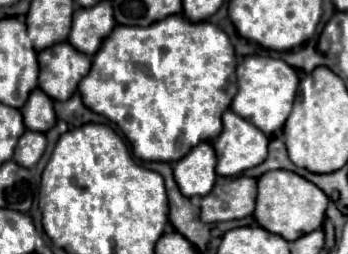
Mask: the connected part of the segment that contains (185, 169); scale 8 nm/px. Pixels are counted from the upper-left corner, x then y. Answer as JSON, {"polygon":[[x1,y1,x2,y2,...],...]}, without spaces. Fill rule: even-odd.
{"polygon":[[201,143,191,149,183,159,175,163,175,181,185,197,205,197,217,179,215,151,209,143]]}

